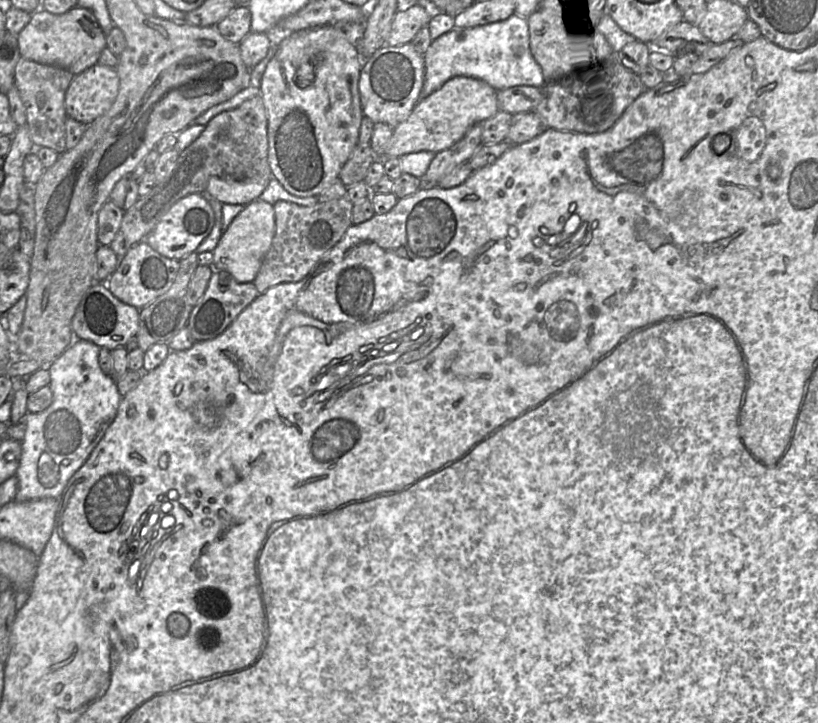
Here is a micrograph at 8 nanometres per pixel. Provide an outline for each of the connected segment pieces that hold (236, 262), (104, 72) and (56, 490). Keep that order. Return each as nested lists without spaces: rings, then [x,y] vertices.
[[[257,199],[247,204],[222,234],[213,250],[214,270],[229,272],[240,283],[253,282],[269,251],[275,235],[275,214],[272,204]]]
[[[95,64],[70,83],[65,95],[67,117],[89,125],[110,109],[118,91],[116,68]]]
[[[75,341],[48,367],[49,387],[53,394],[51,405],[41,413],[27,413],[24,416],[26,431],[21,441],[21,456],[15,476],[18,478],[18,490],[14,500],[25,502],[42,498],[58,498],[69,479],[85,463],[89,455],[104,436],[114,420],[122,399],[116,381],[103,374],[98,354],[101,348],[92,342]]]

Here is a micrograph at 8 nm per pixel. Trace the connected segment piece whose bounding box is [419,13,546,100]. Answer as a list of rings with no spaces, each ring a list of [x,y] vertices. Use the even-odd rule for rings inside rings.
[[[514,13],[500,22],[453,28],[433,40],[423,56],[425,75],[419,100],[428,97],[456,76],[483,80],[496,91],[521,85],[543,87],[546,83],[530,51],[527,18]]]

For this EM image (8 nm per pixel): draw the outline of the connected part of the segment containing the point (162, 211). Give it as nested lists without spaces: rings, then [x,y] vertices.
[[[256,95],[244,101],[237,108],[221,112],[213,117],[200,136],[181,152],[169,177],[162,183],[157,183],[148,194],[139,197],[135,204],[124,212],[120,228],[109,245],[112,250],[119,258],[123,258],[134,244],[145,240],[146,236],[178,200],[189,194],[204,192],[212,176],[237,181],[249,180],[254,177],[272,178],[268,163],[267,126],[267,112],[261,95]]]

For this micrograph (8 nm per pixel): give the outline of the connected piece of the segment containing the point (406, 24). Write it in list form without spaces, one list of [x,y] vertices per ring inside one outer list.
[[[400,5],[400,10],[394,15],[386,45],[400,46],[411,43],[416,33],[427,26],[430,19],[430,14],[421,6]]]

